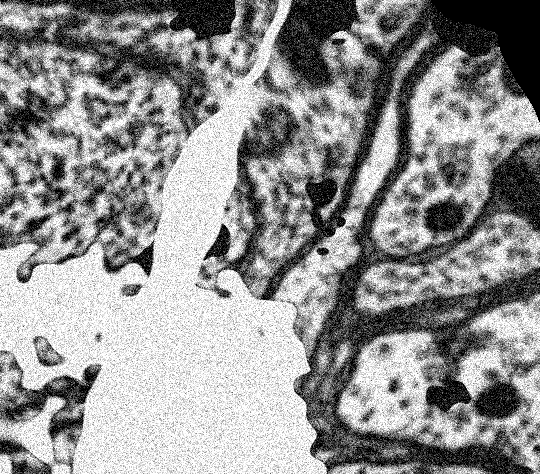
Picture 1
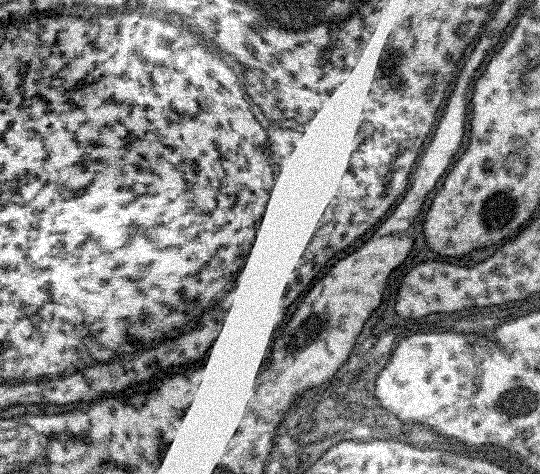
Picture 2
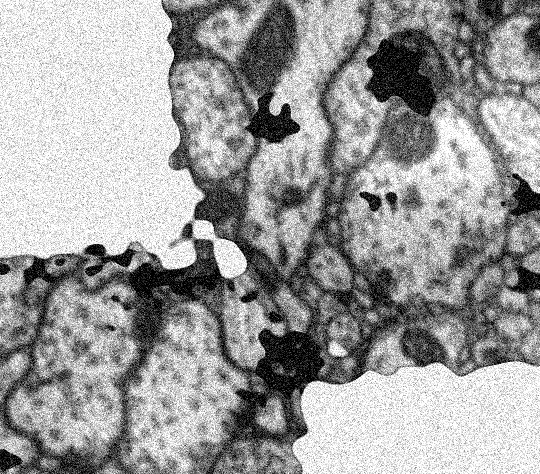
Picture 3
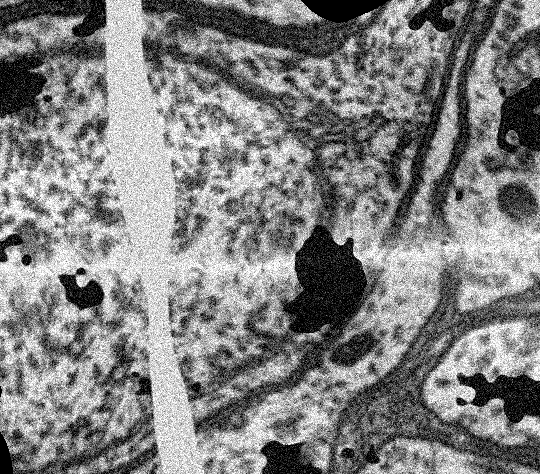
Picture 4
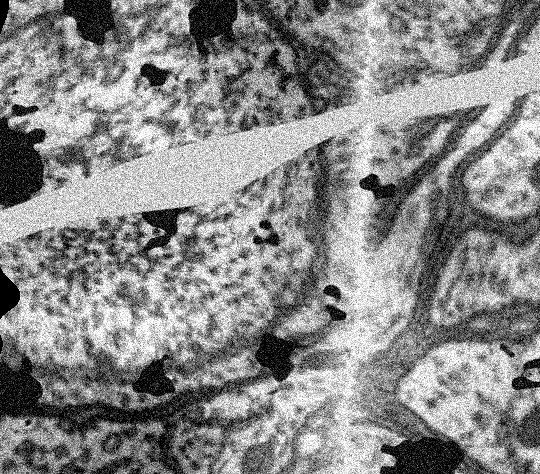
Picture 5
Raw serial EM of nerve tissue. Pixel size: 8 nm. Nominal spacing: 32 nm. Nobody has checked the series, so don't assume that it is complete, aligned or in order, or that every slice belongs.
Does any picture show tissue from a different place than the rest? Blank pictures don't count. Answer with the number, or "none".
3

